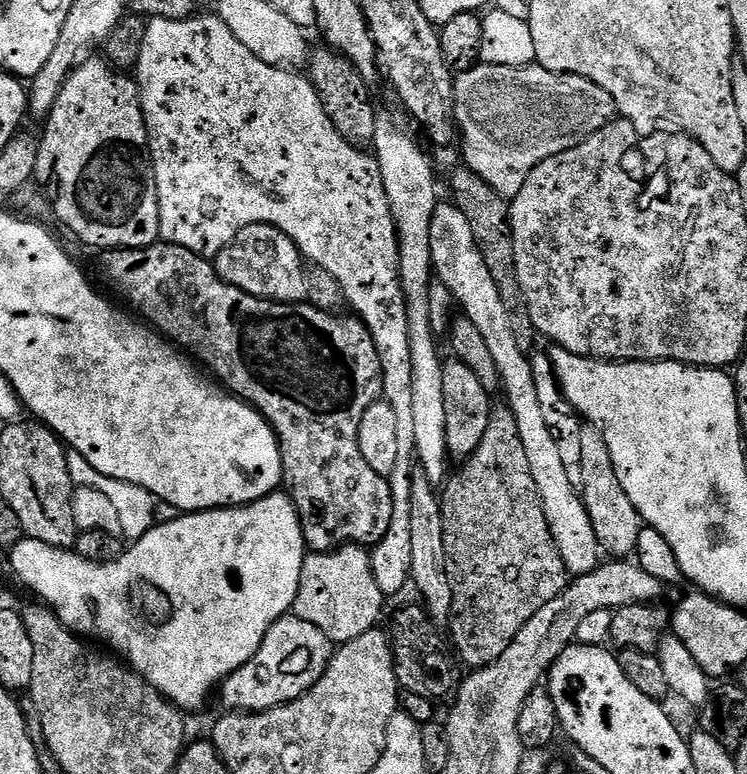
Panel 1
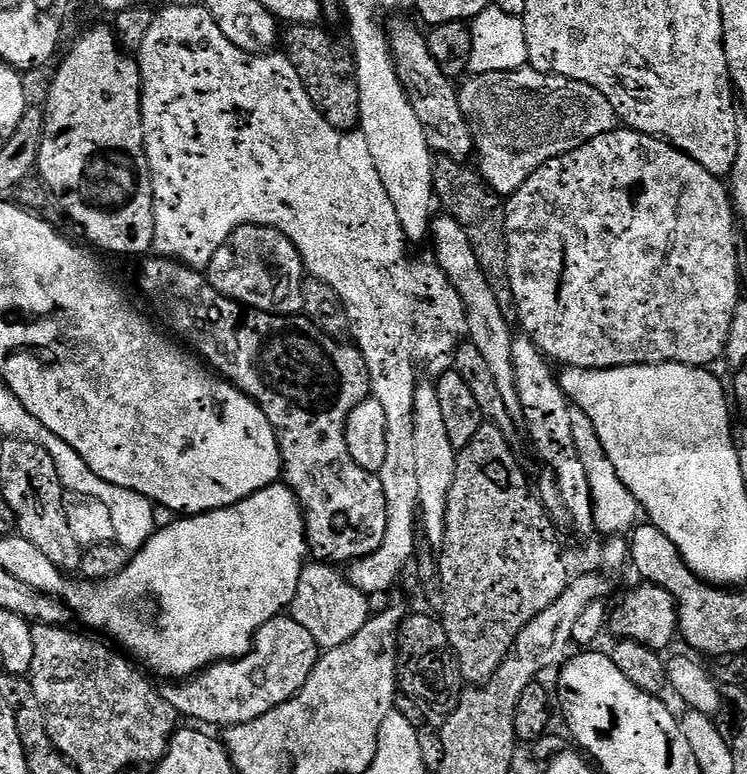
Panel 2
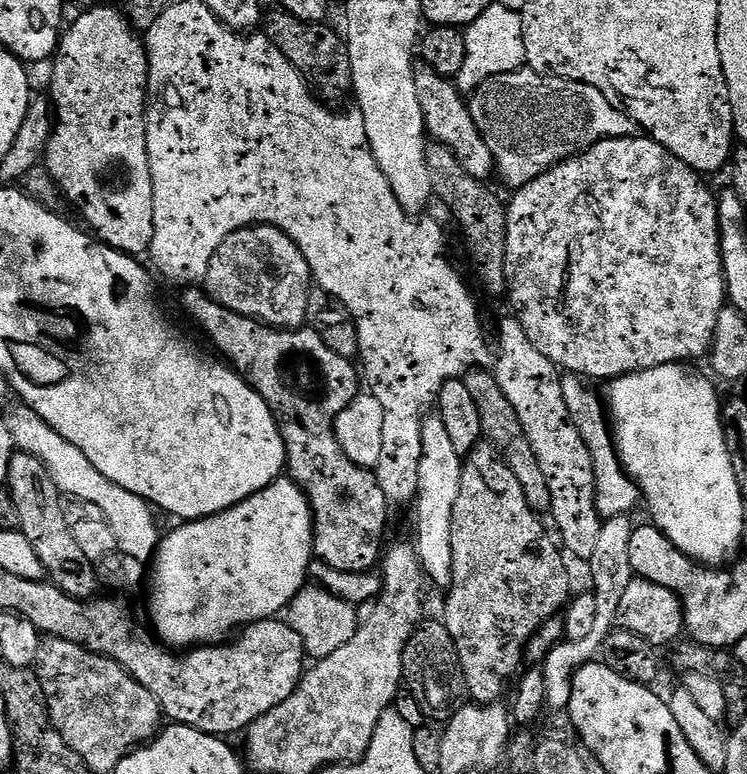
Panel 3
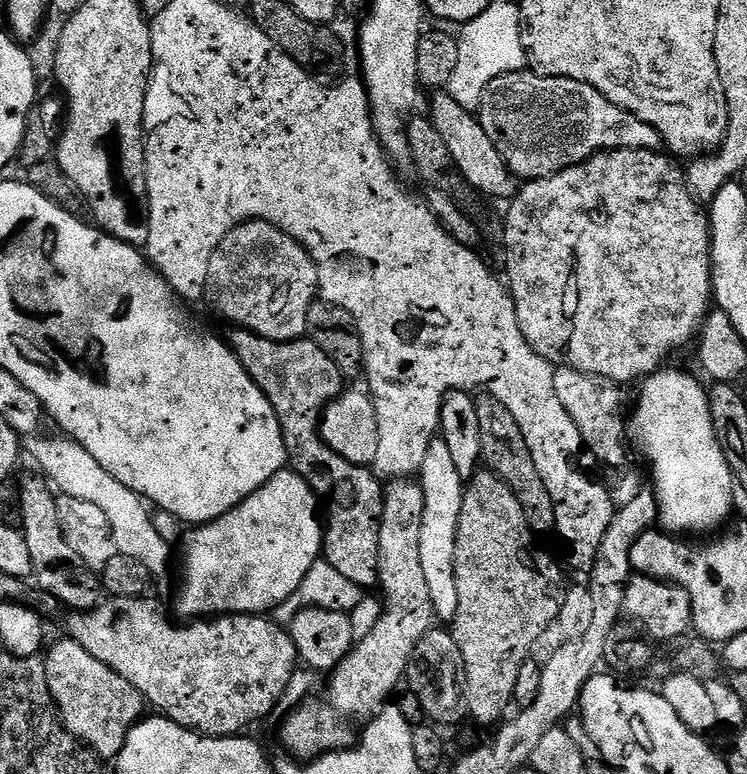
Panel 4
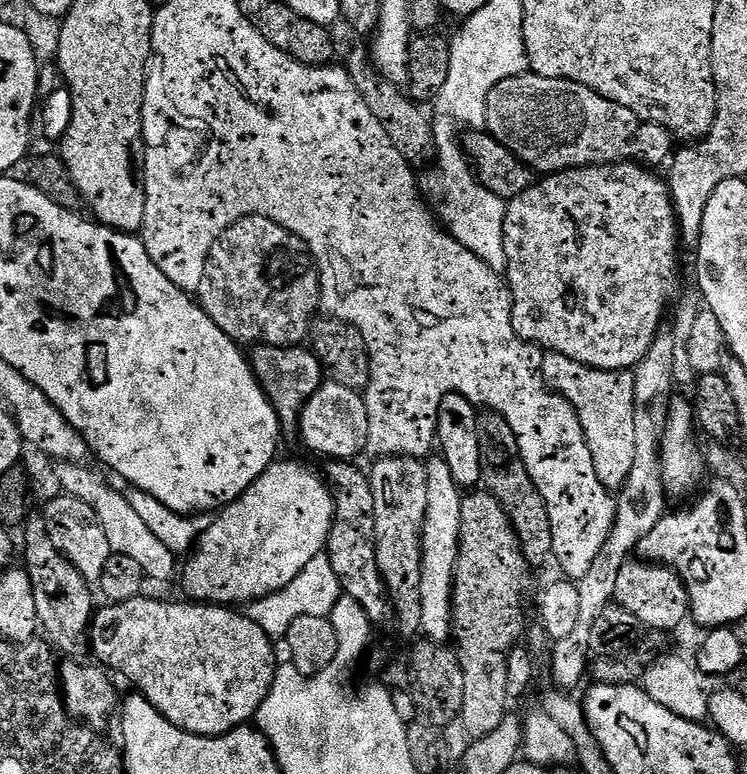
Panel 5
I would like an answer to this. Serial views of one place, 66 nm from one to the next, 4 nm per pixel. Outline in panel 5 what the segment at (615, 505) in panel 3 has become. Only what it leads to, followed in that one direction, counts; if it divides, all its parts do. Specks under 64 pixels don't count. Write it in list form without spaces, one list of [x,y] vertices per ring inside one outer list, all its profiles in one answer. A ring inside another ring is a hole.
[[[544,352],[543,357],[544,361],[540,367],[540,373],[544,383],[566,402],[570,402],[570,406],[578,414],[578,422],[582,426],[584,437],[592,451],[594,470],[598,474],[598,478],[605,482],[611,482],[611,480],[623,482],[630,474],[630,466],[634,466],[635,371],[598,370],[586,366],[582,362],[574,362],[574,358],[566,358],[566,354],[558,354],[557,352]]]

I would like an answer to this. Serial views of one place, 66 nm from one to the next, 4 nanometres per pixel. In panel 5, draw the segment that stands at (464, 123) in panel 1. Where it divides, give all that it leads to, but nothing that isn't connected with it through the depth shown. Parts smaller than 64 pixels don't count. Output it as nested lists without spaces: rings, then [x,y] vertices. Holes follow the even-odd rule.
[[[525,74],[506,78],[490,90],[486,98],[486,122],[488,135],[493,136],[510,154],[514,154],[536,174],[564,172],[567,168],[586,168],[590,164],[623,164],[639,162],[645,166],[657,166],[673,155],[674,137],[662,126],[649,124],[640,119],[634,110],[626,106],[618,106],[618,102],[610,102],[610,98],[602,98],[594,90],[582,86],[578,82],[559,80],[558,78],[542,78],[535,74]]]

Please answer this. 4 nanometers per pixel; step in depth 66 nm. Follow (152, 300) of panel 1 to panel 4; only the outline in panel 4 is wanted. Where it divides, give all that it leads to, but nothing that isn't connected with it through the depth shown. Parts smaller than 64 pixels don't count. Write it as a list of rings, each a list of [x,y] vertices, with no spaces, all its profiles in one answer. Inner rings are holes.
[[[244,328],[232,330],[226,343],[242,362],[246,374],[266,394],[280,423],[280,433],[288,451],[291,471],[297,472],[312,487],[317,497],[328,503],[323,525],[323,559],[342,578],[350,578],[360,589],[376,588],[380,578],[378,534],[384,505],[381,477],[371,467],[355,464],[338,454],[320,436],[320,417],[328,403],[346,388],[344,373],[334,366],[330,354],[311,340],[267,340]]]

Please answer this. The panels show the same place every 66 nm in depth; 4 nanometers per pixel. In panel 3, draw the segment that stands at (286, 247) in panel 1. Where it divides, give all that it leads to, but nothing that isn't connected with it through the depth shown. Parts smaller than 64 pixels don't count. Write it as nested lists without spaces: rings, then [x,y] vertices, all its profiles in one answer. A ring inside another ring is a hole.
[[[268,224],[240,228],[227,236],[210,258],[203,291],[222,307],[274,328],[299,328],[308,319],[308,299],[314,281],[302,250],[282,230]]]

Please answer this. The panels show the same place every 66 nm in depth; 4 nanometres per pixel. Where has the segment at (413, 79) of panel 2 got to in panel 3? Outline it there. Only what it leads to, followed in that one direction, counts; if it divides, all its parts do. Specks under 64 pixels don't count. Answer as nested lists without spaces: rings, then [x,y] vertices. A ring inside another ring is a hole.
[[[420,66],[416,69],[416,85],[418,86],[418,102],[422,105],[424,131],[435,143],[446,146],[467,174],[478,180],[491,181],[496,172],[496,163],[490,154],[490,146],[486,146],[484,135],[478,130],[474,118],[468,109],[468,100],[459,88],[447,76],[439,76],[432,68]]]

